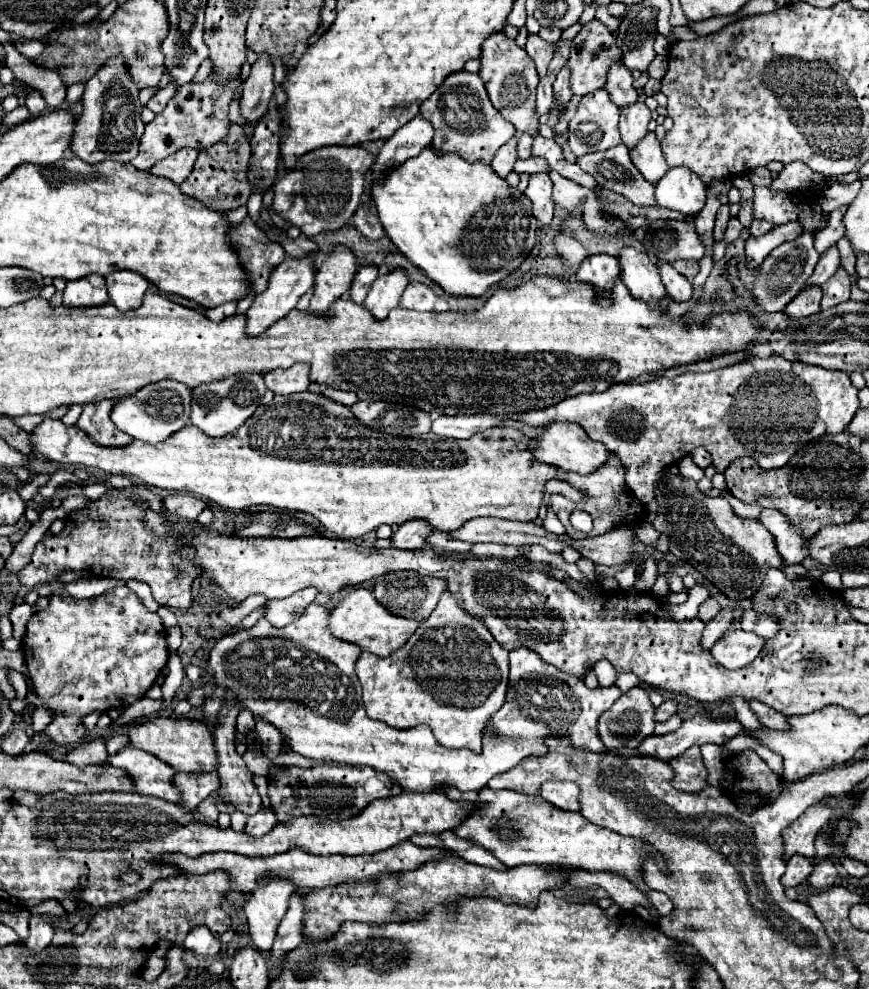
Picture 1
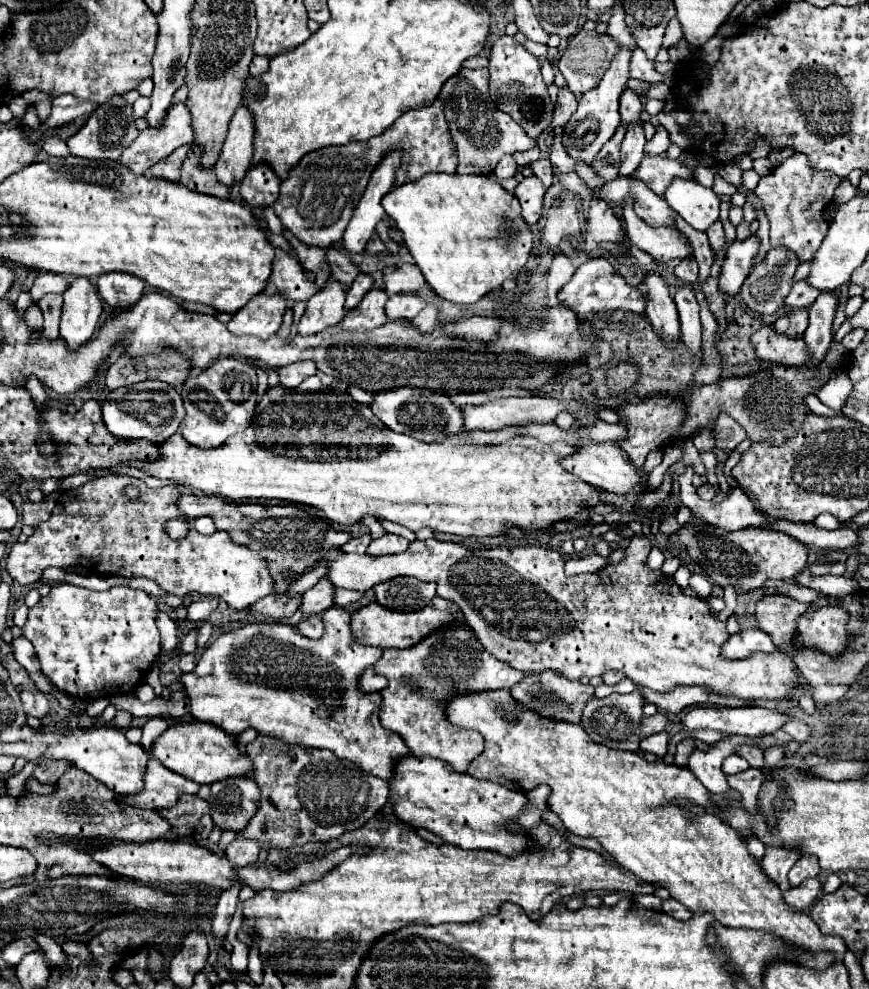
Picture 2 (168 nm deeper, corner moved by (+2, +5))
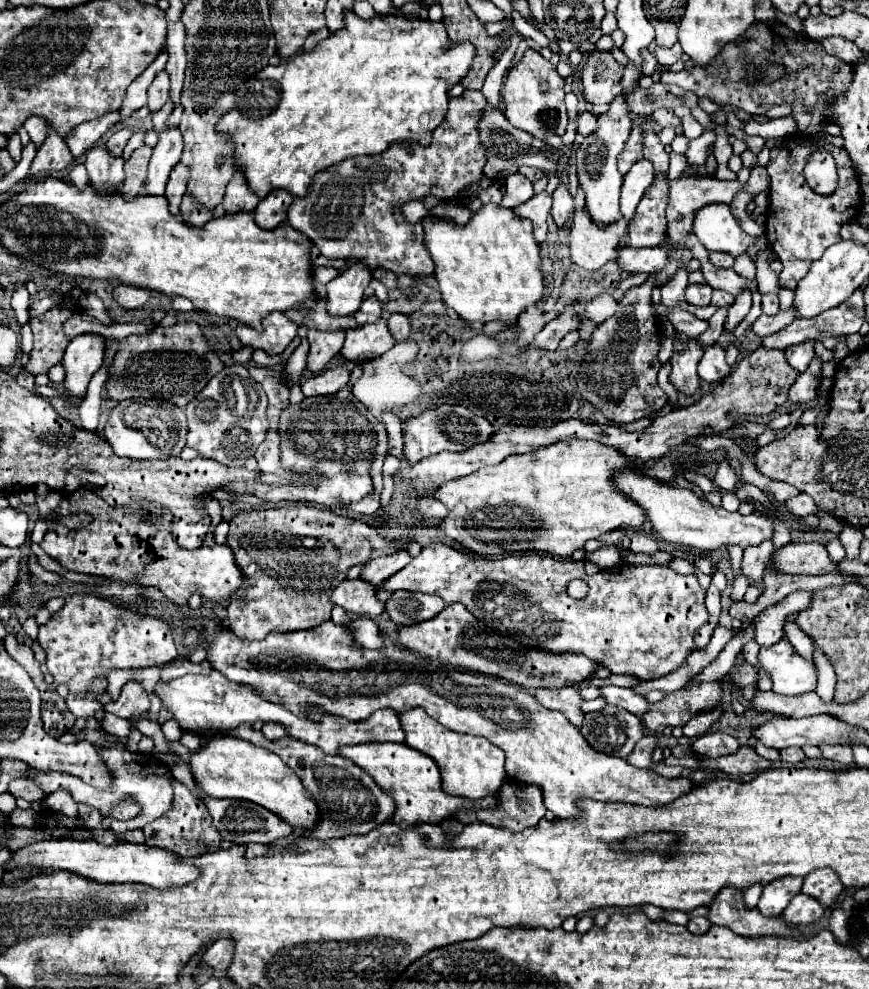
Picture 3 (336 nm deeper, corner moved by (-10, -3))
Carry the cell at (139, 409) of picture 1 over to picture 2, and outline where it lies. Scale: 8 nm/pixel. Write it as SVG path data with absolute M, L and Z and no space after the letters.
M166 387L164 391L132 391L130 395L124 395L124 399L108 399L102 403L102 417L108 431L122 439L146 439L150 443L162 443L166 437L178 431L184 415L182 397L174 387Z

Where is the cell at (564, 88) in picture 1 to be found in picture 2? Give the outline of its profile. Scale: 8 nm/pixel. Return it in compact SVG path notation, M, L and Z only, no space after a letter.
M564 85L564 87L558 87L558 103L556 103L556 109L554 109L554 119L552 119L552 125L554 127L562 127L570 121L572 113L576 111L578 107L578 99L576 95Z

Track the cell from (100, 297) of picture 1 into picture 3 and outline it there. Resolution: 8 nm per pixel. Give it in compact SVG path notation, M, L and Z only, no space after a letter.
M84 333L70 341L62 367L66 371L64 391L70 405L78 405L86 395L92 375L102 367L104 361L104 337L94 333Z

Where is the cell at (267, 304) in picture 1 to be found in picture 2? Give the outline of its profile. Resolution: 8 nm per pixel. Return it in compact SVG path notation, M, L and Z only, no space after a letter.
M252 297L228 323L230 333L234 335L254 335L266 339L274 335L282 325L282 315L286 311L286 297Z

